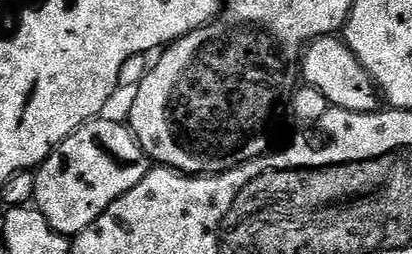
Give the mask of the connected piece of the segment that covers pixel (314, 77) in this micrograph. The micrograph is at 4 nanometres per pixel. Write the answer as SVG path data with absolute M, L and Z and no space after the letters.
M341 36L318 37L306 46L300 62L300 77L311 85L326 102L336 109L347 109L353 113L377 113L380 109L380 94L374 80L364 71L362 64Z

